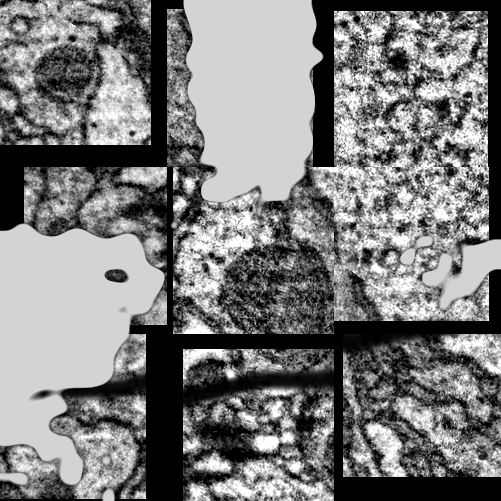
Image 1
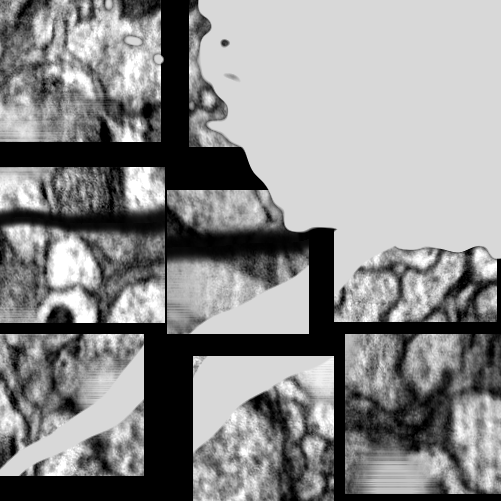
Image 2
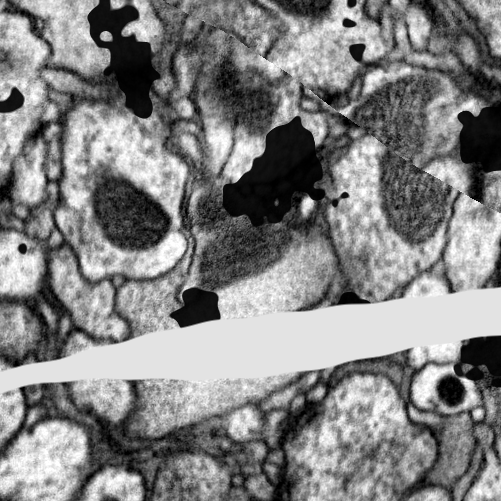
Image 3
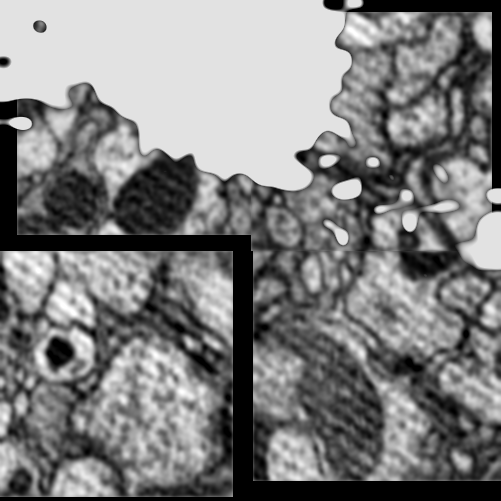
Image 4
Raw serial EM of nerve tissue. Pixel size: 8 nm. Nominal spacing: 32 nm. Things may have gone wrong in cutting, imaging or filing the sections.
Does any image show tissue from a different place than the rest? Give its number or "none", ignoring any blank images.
1

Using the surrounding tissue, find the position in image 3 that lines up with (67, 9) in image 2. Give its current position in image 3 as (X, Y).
(393, 13)

